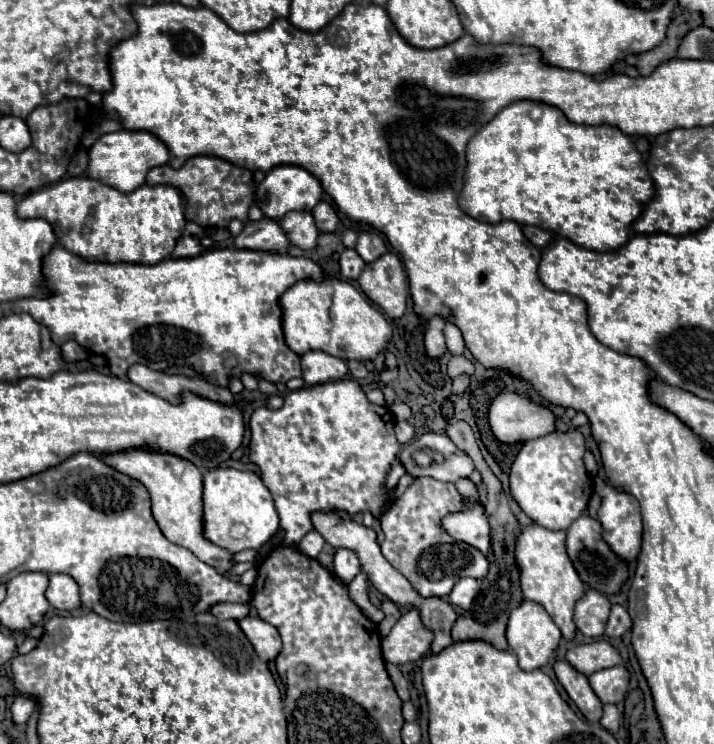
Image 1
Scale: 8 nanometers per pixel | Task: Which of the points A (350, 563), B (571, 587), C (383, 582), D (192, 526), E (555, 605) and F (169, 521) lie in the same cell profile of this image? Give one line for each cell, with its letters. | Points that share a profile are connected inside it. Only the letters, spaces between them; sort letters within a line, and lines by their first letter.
A
B E
C
D F

